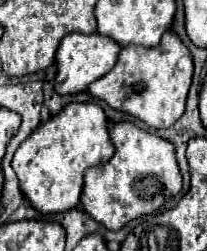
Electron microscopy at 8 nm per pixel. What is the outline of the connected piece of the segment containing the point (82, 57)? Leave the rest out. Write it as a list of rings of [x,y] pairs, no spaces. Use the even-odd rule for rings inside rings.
[[[71,33],[67,35],[59,49],[57,49],[57,77],[55,77],[55,91],[59,95],[65,93],[79,93],[85,91],[87,85],[103,75],[107,75],[117,57],[119,57],[119,43],[111,41],[109,37],[103,37],[99,33],[91,33],[91,35],[81,35],[81,33]]]

